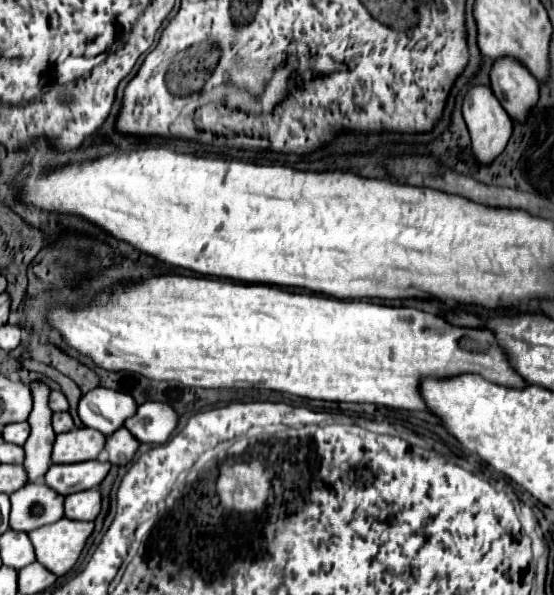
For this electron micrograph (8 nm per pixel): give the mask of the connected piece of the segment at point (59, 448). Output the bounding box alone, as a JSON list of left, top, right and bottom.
[53,429,105,463]

